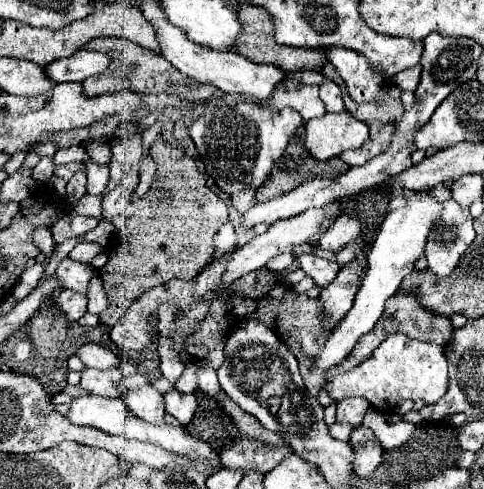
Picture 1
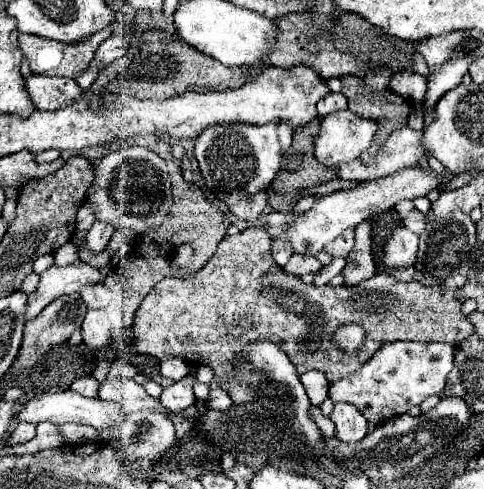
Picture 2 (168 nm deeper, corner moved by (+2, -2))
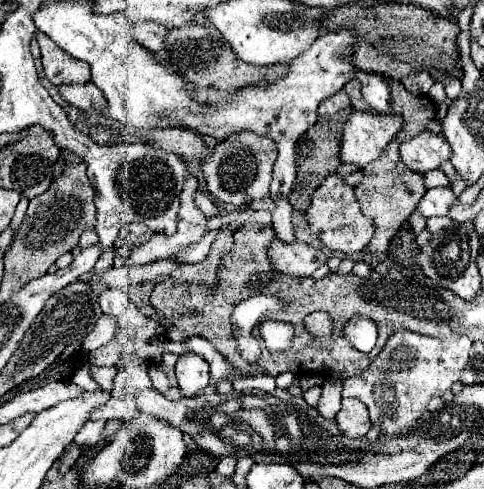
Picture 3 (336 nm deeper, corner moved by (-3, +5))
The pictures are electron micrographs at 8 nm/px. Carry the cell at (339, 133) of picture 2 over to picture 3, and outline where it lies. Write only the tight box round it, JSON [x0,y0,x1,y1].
[341,110,401,168]

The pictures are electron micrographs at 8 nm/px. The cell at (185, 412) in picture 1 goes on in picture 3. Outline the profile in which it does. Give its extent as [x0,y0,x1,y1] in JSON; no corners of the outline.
[175,354,209,398]

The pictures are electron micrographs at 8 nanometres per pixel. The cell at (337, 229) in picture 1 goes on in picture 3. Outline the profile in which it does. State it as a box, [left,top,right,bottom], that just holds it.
[307,174,373,254]

